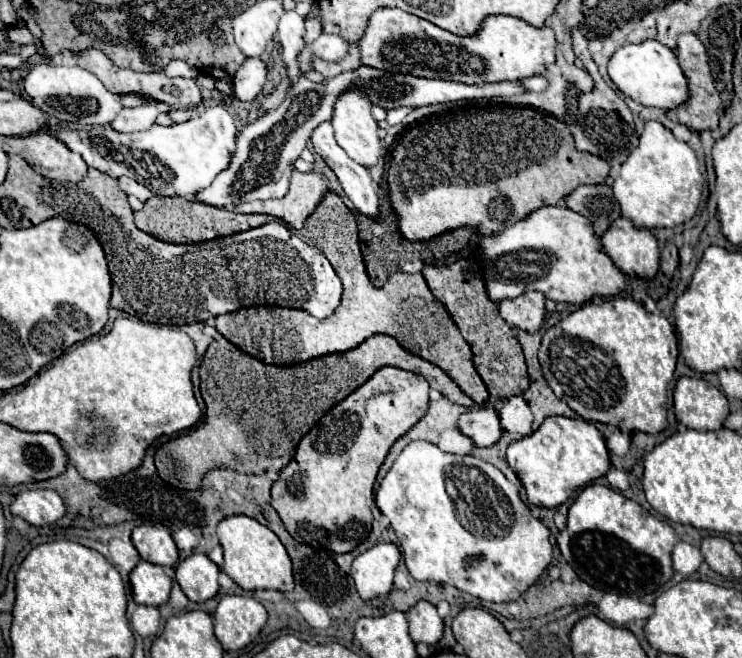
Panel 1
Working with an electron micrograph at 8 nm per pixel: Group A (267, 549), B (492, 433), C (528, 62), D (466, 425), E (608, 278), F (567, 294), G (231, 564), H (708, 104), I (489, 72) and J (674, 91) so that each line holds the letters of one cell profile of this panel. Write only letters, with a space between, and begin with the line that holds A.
A G
B D
C I
E F
H
J

